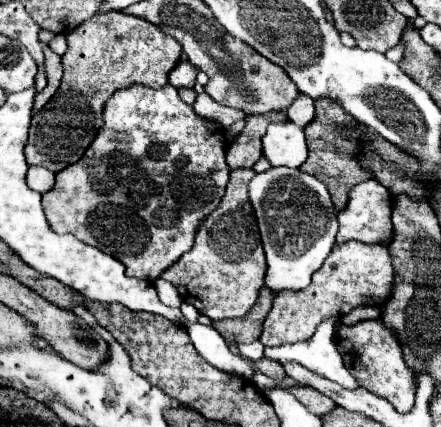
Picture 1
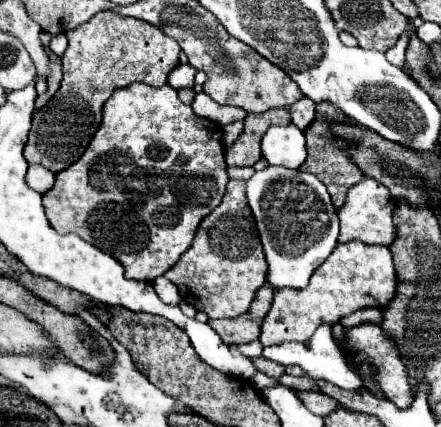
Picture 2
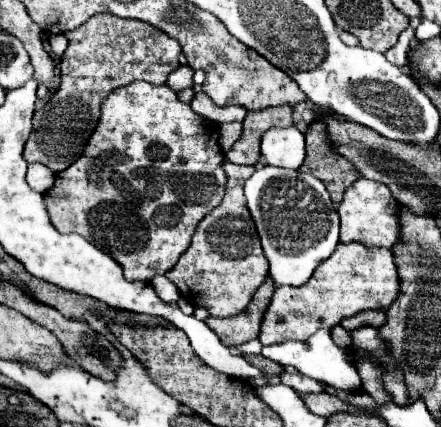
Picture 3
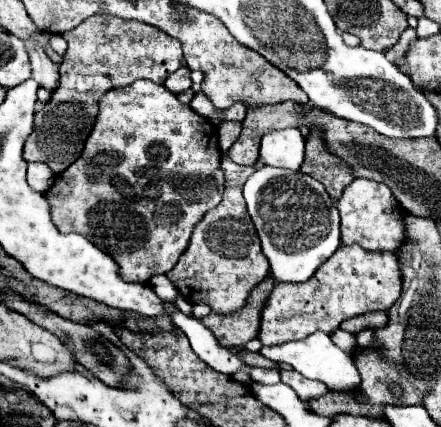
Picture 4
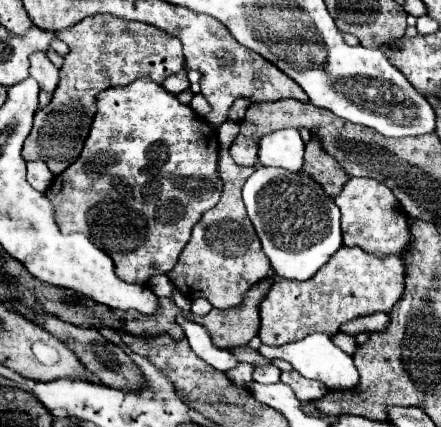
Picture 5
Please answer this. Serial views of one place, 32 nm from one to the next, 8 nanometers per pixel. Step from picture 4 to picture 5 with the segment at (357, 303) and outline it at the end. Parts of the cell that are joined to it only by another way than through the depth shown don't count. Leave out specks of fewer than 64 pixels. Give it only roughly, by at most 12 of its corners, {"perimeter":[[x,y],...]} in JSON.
{"perimeter":[[342,246],[312,280],[276,280],[262,344],[374,312],[404,290],[398,256]]}

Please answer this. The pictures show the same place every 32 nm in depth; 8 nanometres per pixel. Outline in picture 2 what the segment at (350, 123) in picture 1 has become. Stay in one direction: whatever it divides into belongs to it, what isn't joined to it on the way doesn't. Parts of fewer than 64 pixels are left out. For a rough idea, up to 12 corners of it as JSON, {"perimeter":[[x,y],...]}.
{"perimeter":[[316,104],[304,130],[308,158],[300,170],[324,180],[342,208],[348,188],[364,180],[334,122],[350,122],[332,104]]}

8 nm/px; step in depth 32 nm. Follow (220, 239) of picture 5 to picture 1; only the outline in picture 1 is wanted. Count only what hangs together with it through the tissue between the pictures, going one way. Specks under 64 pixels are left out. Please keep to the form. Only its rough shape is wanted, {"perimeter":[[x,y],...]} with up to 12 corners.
{"perimeter":[[230,172],[192,250],[160,274],[210,320],[244,316],[266,258]]}

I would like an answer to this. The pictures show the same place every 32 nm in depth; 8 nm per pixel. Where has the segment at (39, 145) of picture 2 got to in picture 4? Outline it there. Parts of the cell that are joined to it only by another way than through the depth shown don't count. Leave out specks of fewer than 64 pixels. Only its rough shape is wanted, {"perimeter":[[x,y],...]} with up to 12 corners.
{"perimeter":[[96,14],[62,36],[60,84],[26,162],[80,158],[108,90],[164,84],[180,42]]}

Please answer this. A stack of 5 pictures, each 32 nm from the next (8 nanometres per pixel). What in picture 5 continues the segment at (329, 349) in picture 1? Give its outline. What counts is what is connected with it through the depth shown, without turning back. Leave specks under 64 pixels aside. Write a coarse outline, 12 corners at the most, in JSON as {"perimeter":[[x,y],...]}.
{"perimeter":[[328,334],[282,346],[260,346],[268,360],[286,360],[304,378],[330,390],[358,384],[352,356]]}

